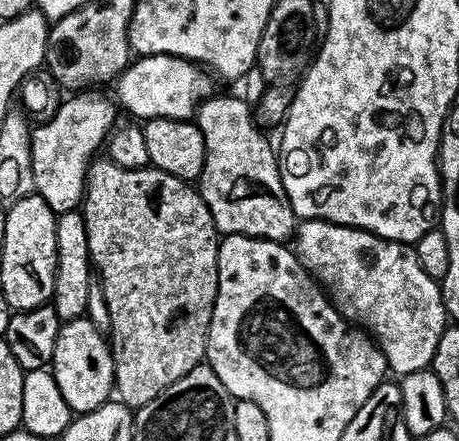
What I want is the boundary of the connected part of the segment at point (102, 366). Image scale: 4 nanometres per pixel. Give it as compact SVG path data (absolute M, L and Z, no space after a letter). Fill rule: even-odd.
M88 317L65 320L58 328L52 374L71 412L96 410L111 398L114 391L114 352L105 338L107 336Z

